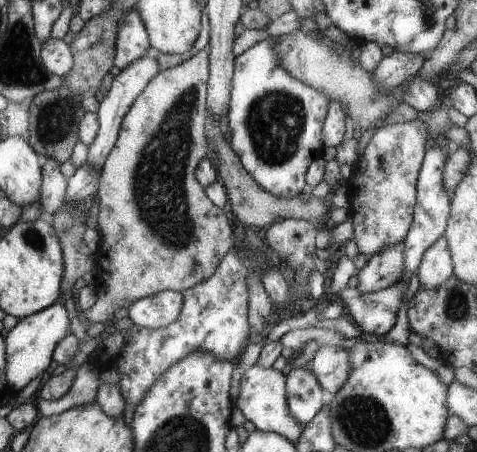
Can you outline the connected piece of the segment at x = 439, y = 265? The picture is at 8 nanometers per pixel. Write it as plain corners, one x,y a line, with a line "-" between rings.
444,235
425,249
416,272
418,288
437,288
451,276
453,264

